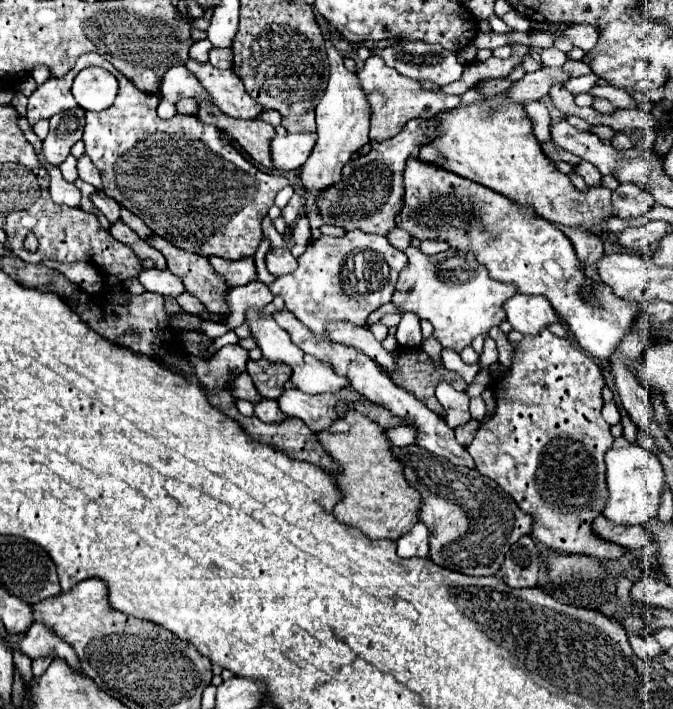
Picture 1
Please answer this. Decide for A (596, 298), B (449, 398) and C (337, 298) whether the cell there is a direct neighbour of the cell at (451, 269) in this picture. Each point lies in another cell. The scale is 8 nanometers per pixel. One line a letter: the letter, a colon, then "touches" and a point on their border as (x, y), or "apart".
A: touches (486, 268)
B: apart
C: touches (399, 273)

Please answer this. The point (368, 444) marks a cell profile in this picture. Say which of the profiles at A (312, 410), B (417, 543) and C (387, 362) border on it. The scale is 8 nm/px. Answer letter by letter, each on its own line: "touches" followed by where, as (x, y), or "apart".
A: touches (327, 427)
B: touches (406, 531)
C: apart

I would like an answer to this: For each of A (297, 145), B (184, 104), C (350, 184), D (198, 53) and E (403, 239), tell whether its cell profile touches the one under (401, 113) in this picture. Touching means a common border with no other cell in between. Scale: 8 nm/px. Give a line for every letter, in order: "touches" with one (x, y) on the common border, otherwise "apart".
A: apart
B: apart
C: touches (400, 129)
D: apart
E: apart

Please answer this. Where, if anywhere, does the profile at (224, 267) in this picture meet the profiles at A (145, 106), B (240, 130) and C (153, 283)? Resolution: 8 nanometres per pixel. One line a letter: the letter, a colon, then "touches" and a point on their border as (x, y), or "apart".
A: touches (230, 259)
B: apart
C: apart

